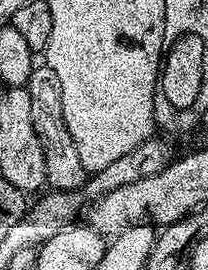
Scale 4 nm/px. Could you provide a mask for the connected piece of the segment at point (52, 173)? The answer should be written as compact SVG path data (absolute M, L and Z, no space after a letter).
M35 64L32 65L26 87L29 105L33 107L33 128L37 132L37 140L41 140L41 152L45 152L46 185L52 191L78 191L87 182L89 171L81 164L73 136L69 136L69 130L65 128L61 112L61 80L57 80L57 72L53 72L51 66Z

